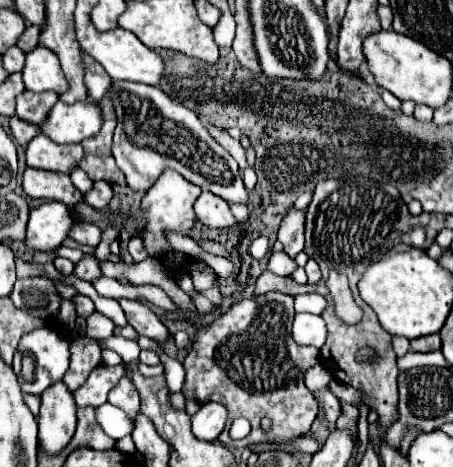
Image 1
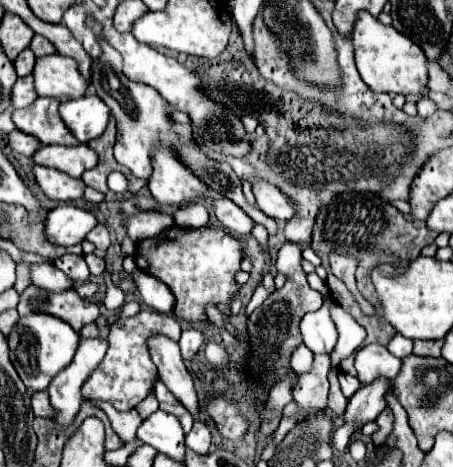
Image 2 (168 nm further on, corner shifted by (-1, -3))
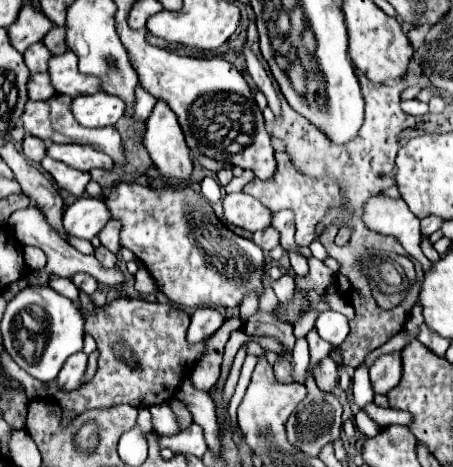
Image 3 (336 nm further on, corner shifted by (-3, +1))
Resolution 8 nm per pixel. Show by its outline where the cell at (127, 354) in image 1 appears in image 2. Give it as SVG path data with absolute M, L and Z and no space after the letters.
M98 338L80 340L74 360L50 382L48 394L50 394L50 404L58 410L54 418L58 428L72 424L82 404L80 388L88 380L90 372L102 362L106 348L108 344Z

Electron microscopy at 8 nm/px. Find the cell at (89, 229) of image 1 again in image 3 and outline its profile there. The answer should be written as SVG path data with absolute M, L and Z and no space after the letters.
M108 220L108 224L100 230L98 238L100 238L100 244L104 248L108 248L110 252L118 252L120 250L120 242L118 242L118 232L120 232L120 222L118 220Z

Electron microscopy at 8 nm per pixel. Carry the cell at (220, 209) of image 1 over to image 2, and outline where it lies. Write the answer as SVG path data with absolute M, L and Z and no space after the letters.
M228 198L216 200L214 210L216 210L216 218L220 220L220 226L226 232L238 234L238 236L246 236L252 232L254 220L246 212L242 212L242 208L238 208L232 200Z

